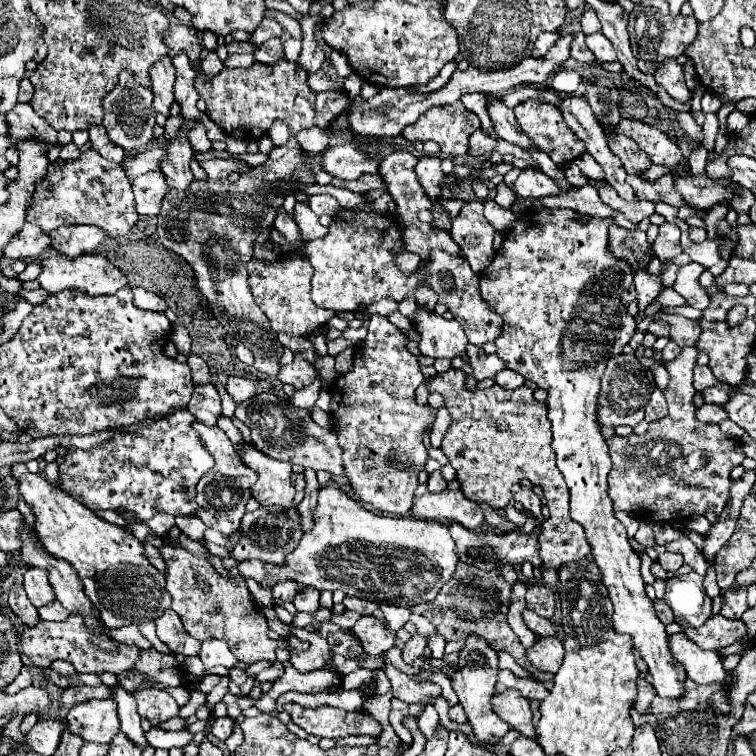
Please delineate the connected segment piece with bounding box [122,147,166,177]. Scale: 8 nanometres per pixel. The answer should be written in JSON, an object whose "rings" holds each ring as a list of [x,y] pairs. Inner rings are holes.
{"rings":[[[152,147],[144,153],[138,153],[134,159],[124,159],[122,167],[126,167],[126,173],[132,177],[138,177],[146,171],[156,171],[160,169],[160,161],[166,153],[162,151],[162,147]]]}

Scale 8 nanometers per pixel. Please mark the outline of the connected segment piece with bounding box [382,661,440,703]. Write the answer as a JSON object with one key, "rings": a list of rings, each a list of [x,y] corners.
{"rings":[[[384,661],[382,665],[386,677],[392,683],[392,697],[404,701],[404,703],[416,703],[416,701],[424,701],[430,703],[430,697],[440,695],[440,687],[434,683],[416,683],[412,681],[406,673],[402,673],[398,667],[394,667],[390,661]]]}

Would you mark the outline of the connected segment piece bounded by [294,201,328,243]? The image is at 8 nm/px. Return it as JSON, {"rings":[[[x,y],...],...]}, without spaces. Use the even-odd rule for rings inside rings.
{"rings":[[[298,201],[296,207],[294,207],[294,221],[300,229],[300,239],[306,243],[306,241],[312,241],[312,239],[320,239],[328,233],[326,227],[320,225],[318,221],[318,215],[310,209],[308,203],[302,203]]]}

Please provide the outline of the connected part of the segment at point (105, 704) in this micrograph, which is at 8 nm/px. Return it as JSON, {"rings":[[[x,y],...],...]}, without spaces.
{"rings":[[[92,699],[74,705],[68,711],[66,727],[90,743],[110,743],[110,739],[120,731],[120,719],[116,713],[116,703],[110,699]]]}

